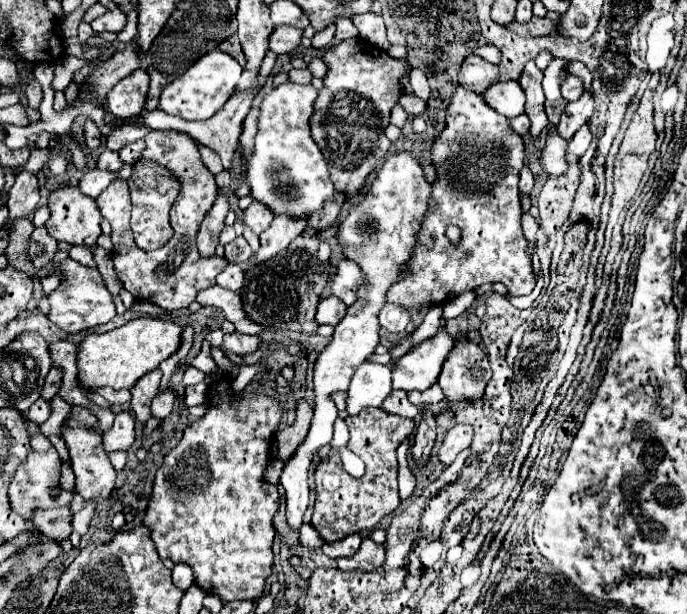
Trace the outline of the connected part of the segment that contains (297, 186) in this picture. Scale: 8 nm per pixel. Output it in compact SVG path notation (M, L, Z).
M285 82L271 90L271 98L263 98L261 102L255 150L243 160L245 162L243 166L245 166L245 182L251 188L251 198L259 200L261 204L267 204L267 208L271 208L275 216L311 216L319 212L325 206L325 202L335 196L323 154L313 142L309 132L309 118L313 114L313 102L317 94L319 92L311 84Z

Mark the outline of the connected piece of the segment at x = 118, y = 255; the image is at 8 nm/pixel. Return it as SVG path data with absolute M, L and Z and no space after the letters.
M151 130L145 136L145 142L147 148L143 150L141 158L163 164L181 182L181 192L171 208L171 226L175 230L175 236L163 248L153 252L143 252L141 248L137 248L137 244L133 242L133 232L129 228L131 198L125 178L115 178L97 198L97 206L103 218L109 220L113 228L111 258L123 288L127 288L139 302L147 300L165 312L173 312L187 308L195 300L197 292L213 286L217 274L221 274L227 266L227 260L223 256L199 256L199 250L195 248L195 232L199 232L199 224L217 198L217 184L213 180L213 174L203 166L191 136L167 130Z

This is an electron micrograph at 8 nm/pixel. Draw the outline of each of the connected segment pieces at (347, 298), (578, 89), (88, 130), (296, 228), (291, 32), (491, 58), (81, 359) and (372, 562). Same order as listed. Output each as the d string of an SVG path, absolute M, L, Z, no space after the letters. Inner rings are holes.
M341 260L339 268L331 282L331 294L341 298L347 306L351 306L357 300L359 288L365 284L363 270L353 260Z
M567 76L567 80L563 80L561 84L561 94L565 100L573 102L573 100L579 100L579 96L585 92L583 88L583 82L577 78L577 76Z
M87 118L85 126L83 126L83 138L85 138L85 144L89 150L95 150L101 146L101 132L91 118Z
M275 218L259 238L261 238L261 248L257 252L257 264L271 260L271 256L277 256L283 252L305 228L305 220L287 220L287 218Z
M283 26L275 28L273 34L269 36L269 50L275 52L277 56L289 54L299 46L301 34L303 34L303 30L299 30L299 28L283 28Z
M487 44L487 46L479 46L475 50L475 54L479 54L481 58L485 58L487 62L493 62L493 64L499 64L499 48Z
M135 318L125 326L105 334L89 334L77 352L79 384L85 390L97 390L109 386L113 390L131 388L143 374L155 370L165 358L169 358L181 340L181 328L173 322L155 318Z
M363 538L359 550L349 558L337 558L335 566L339 570L379 572L379 568L385 566L385 544L375 544L371 538Z

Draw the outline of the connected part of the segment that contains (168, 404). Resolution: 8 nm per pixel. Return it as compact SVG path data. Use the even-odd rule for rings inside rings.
M163 390L155 396L153 404L151 404L151 416L157 418L157 420L163 420L169 416L171 408L173 408L173 402L175 402L175 394L171 390Z

